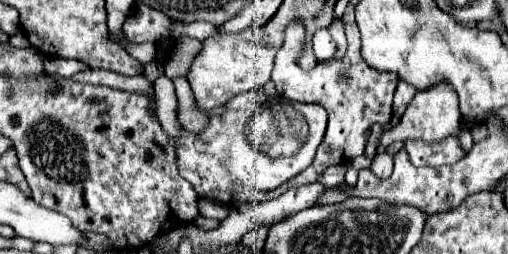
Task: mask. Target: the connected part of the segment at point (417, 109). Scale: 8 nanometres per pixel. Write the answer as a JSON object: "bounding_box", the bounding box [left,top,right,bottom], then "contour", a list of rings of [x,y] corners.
{"bounding_box":[380,83,459,146],"contour":[[[437,83],[429,89],[417,91],[413,101],[407,105],[405,114],[395,127],[386,130],[380,137],[380,145],[387,146],[394,141],[407,141],[407,139],[423,139],[429,143],[437,143],[449,135],[455,135],[459,131],[459,97],[453,91],[453,85],[449,83]]]}

